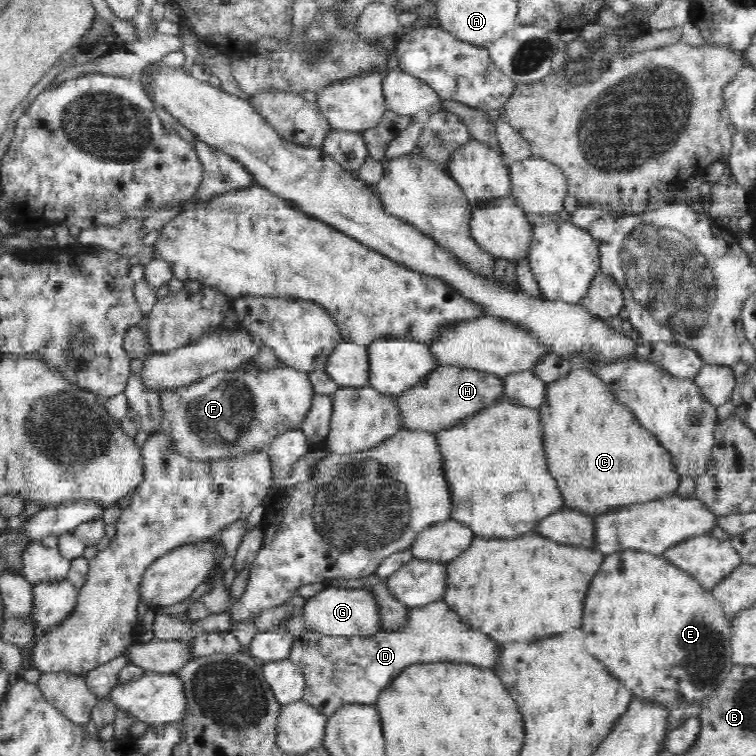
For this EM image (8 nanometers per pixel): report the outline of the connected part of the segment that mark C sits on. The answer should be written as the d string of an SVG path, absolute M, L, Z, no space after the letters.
M573 368L566 378L549 383L547 401L539 408L539 413L546 428L548 466L560 492L564 494L568 508L598 516L618 508L644 505L675 495L680 484L680 473L675 469L672 453L654 434L636 422L635 415L628 407L616 402L615 396L592 372Z

